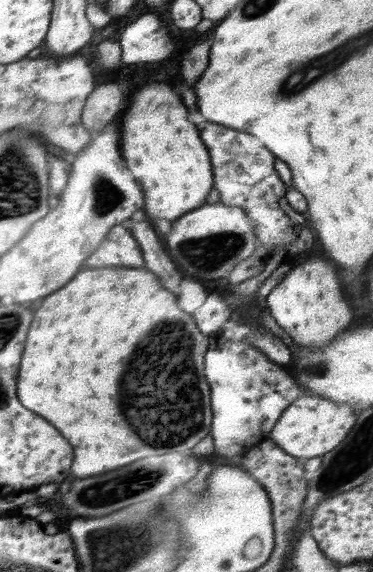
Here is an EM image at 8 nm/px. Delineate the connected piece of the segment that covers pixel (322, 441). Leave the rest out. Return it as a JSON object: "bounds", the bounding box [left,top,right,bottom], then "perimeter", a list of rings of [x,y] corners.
{"bounds":[269,397,357,457],"perimeter":[[[299,397],[279,416],[269,438],[293,457],[322,456],[335,449],[349,435],[356,416],[357,413],[351,413],[345,405],[335,405],[333,401],[323,401],[321,397]]]}

